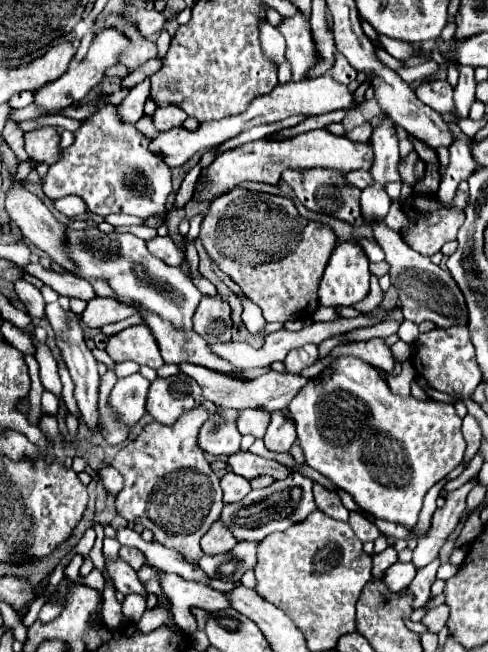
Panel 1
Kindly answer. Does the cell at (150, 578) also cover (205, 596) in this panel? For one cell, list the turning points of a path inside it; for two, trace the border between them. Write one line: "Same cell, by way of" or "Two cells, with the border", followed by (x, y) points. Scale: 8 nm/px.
Two cells, with the border (160, 576), (164, 593), (166, 593), (166, 595), (170, 597), (173, 610)

